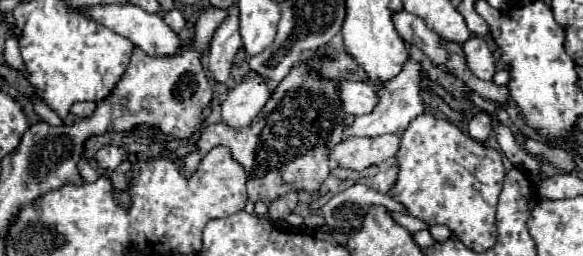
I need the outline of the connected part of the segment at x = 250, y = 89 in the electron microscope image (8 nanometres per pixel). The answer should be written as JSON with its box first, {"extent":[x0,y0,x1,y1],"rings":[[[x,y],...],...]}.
{"extent":[222,72,270,130],"rings":[[[248,72],[246,78],[228,92],[228,98],[222,104],[222,122],[236,130],[246,128],[264,108],[268,98],[270,92],[264,78]]]}

